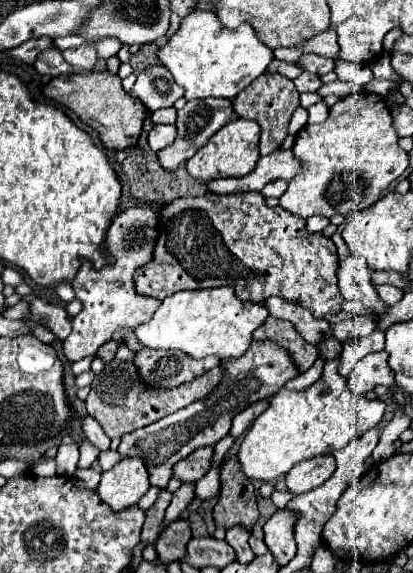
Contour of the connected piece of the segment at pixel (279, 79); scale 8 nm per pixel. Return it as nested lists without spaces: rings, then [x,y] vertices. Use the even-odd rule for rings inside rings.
[[[265,73],[245,89],[245,93],[239,93],[233,99],[233,109],[239,117],[257,121],[261,127],[261,155],[269,155],[275,149],[281,147],[285,137],[289,135],[289,121],[293,111],[299,107],[299,91],[295,83],[289,77],[283,77],[281,73]]]

